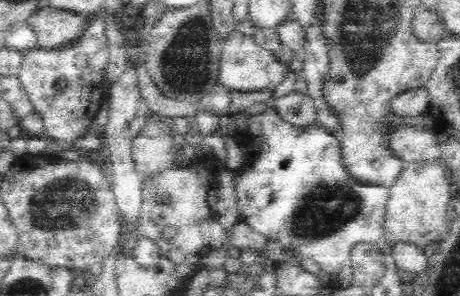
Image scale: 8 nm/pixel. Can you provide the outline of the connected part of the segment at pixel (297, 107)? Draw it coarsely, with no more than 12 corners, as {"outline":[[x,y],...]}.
{"outline":[[293,91],[273,99],[274,109],[294,128],[315,124],[313,100]]}

